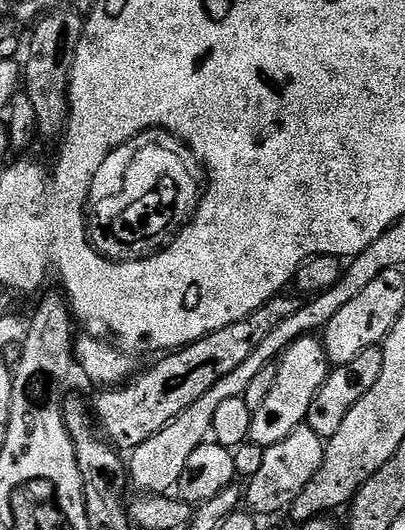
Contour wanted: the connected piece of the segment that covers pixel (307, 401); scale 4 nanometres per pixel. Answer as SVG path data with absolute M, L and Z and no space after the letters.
M307 336L302 337L299 342L300 348L310 348L309 354L296 353L296 348L290 347L276 362L275 383L271 383L271 391L267 391L267 399L263 399L263 404L252 410L248 436L252 444L262 447L274 445L279 443L279 439L287 439L287 435L291 435L295 427L305 424L307 411L311 411L315 395L319 395L331 372L331 362L325 356L324 344L313 345L313 340L312 336Z

